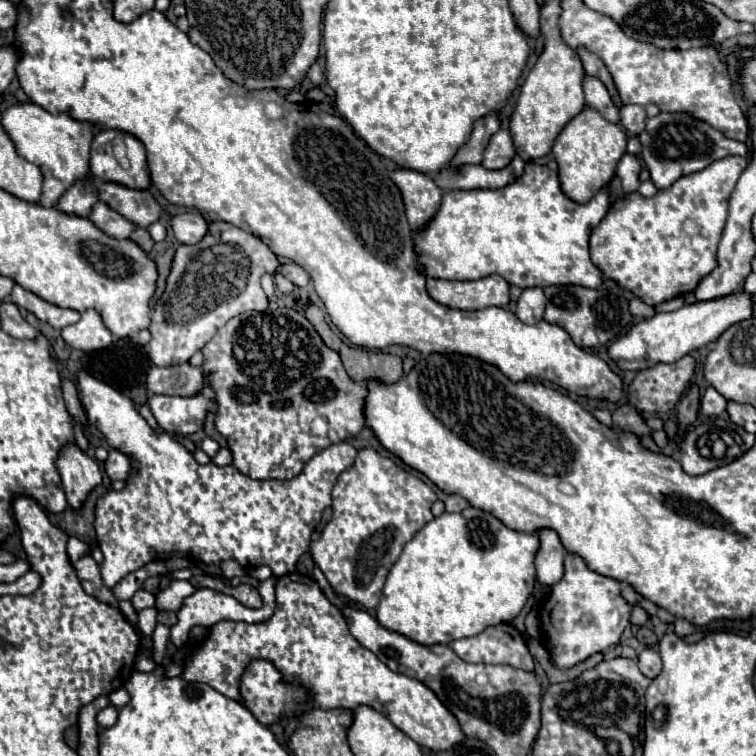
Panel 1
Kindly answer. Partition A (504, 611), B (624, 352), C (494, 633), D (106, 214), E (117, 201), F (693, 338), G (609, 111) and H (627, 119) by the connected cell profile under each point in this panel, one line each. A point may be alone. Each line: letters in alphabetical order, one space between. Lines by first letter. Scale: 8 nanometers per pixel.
A
B F
C
D
E
G
H

